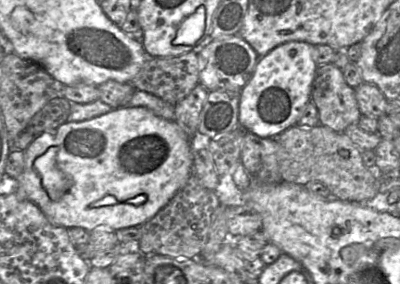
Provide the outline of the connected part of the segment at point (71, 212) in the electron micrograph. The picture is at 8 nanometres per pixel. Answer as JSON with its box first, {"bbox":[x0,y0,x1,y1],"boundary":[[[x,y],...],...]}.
{"bbox":[17,107,193,232],"boundary":[[[121,107],[89,120],[66,122],[54,130],[35,136],[24,151],[24,162],[24,170],[17,179],[18,192],[36,204],[52,224],[66,229],[81,227],[89,232],[97,229],[116,231],[132,226],[140,227],[168,204],[193,174],[193,149],[192,140],[174,120],[161,118],[145,107]]]}

